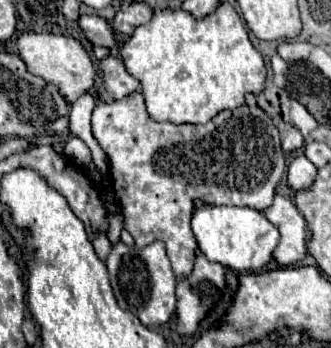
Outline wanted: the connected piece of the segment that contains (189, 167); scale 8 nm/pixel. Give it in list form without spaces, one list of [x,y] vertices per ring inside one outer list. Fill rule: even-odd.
[[[134,91],[118,103],[98,103],[92,113],[92,133],[102,151],[108,155],[114,195],[120,201],[124,225],[134,237],[136,247],[146,247],[152,241],[164,241],[176,279],[188,277],[194,267],[194,251],[198,249],[198,243],[192,235],[190,219],[196,203],[242,205],[264,211],[272,205],[276,185],[286,171],[278,129],[260,107],[250,105],[242,105],[234,111],[220,111],[220,115],[204,125],[156,123],[144,107],[142,91]]]

